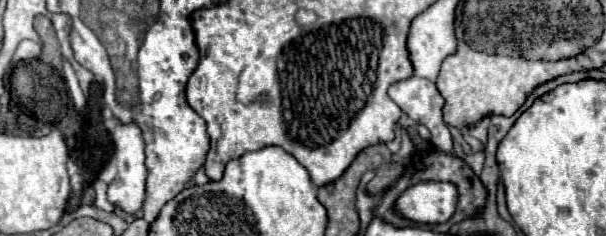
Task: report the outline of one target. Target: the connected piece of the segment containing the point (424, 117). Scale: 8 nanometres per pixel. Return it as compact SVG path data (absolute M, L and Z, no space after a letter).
M408 78L396 82L388 88L388 96L416 122L424 124L430 130L430 142L436 150L444 150L444 154L454 154L454 144L448 126L442 120L442 104L444 98L436 90L436 84L424 78Z

